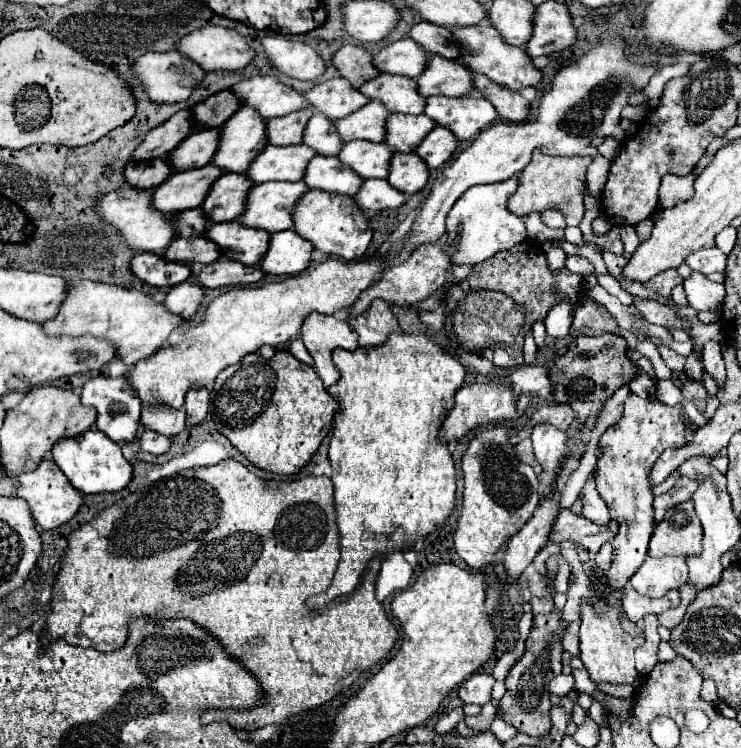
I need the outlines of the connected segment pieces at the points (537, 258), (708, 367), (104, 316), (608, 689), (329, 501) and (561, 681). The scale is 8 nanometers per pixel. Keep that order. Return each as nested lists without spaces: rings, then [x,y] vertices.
[[[523,240],[515,244],[511,250],[501,250],[495,254],[495,258],[489,258],[487,262],[481,262],[479,266],[473,266],[473,274],[461,282],[465,292],[473,292],[475,286],[483,286],[483,290],[499,290],[499,294],[507,294],[511,302],[519,302],[523,306],[525,324],[521,334],[521,364],[523,364],[523,340],[531,332],[535,322],[543,322],[547,312],[559,304],[561,300],[569,300],[573,306],[579,304],[581,292],[583,292],[583,276],[569,272],[567,268],[559,272],[551,272],[547,266],[547,258],[541,250],[541,244],[533,240]]]
[[[707,342],[705,344],[705,348],[703,348],[703,370],[717,382],[719,390],[725,386],[725,364],[723,364],[719,342]]]
[[[69,280],[69,296],[61,306],[59,316],[53,320],[45,322],[43,328],[47,334],[71,334],[71,336],[83,336],[83,334],[95,334],[99,338],[107,338],[117,344],[117,356],[123,358],[127,366],[135,366],[139,360],[149,358],[155,354],[169,338],[169,334],[183,322],[179,314],[169,312],[161,302],[155,302],[151,296],[139,292],[139,290],[129,290],[113,284],[95,284],[95,282],[83,282],[83,280]]]
[[[599,683],[596,685],[602,692],[617,698],[630,698],[635,692],[633,685],[630,684],[613,685],[608,683]]]
[[[237,460],[183,470],[127,494],[69,534],[41,642],[49,644],[63,638],[81,648],[113,652],[125,644],[129,622],[137,616],[187,618],[217,638],[223,650],[257,678],[263,692],[263,702],[255,708],[207,710],[201,714],[201,722],[225,720],[237,732],[283,724],[289,716],[317,708],[351,686],[361,672],[387,658],[399,636],[383,604],[375,598],[379,558],[369,562],[361,584],[351,596],[333,600],[325,610],[307,612],[305,600],[329,588],[337,560],[339,532],[329,478],[303,476],[291,482],[271,482],[257,478]]]
[[[559,674],[549,684],[549,692],[557,694],[557,696],[567,694],[569,690],[573,690],[573,676],[571,674]]]

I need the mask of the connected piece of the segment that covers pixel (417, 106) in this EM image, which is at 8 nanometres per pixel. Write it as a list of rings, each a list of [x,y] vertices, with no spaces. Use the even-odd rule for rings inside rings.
[[[379,74],[359,90],[373,100],[381,100],[387,110],[403,114],[423,114],[427,98],[419,94],[417,82],[399,74]]]

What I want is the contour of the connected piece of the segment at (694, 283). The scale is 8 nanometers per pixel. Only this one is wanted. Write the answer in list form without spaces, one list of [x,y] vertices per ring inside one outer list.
[[[693,272],[685,280],[683,286],[687,292],[689,306],[693,306],[697,312],[699,310],[721,310],[723,298],[725,298],[725,286],[723,284],[715,284],[711,280],[707,280],[703,274]]]

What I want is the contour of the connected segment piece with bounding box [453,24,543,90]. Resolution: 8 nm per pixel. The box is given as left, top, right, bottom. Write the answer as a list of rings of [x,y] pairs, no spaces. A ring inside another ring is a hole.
[[[477,24],[469,28],[453,28],[455,40],[463,46],[463,60],[469,70],[485,74],[493,82],[499,82],[511,90],[521,90],[525,86],[537,86],[543,78],[541,70],[533,64],[533,58],[525,52],[525,48],[511,46],[503,40],[503,36],[489,24]]]

